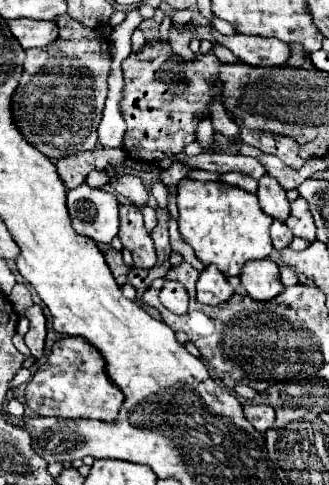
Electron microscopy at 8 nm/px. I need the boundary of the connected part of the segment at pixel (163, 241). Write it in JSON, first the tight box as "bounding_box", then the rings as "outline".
{"bounding_box":[150,210,172,262],"outline":[[[156,210],[156,214],[158,214],[158,224],[150,232],[150,236],[154,240],[154,246],[156,246],[156,252],[158,252],[158,260],[164,262],[164,260],[168,260],[168,256],[172,252],[170,238],[168,238],[168,220],[170,220],[170,216],[164,210]]]}

